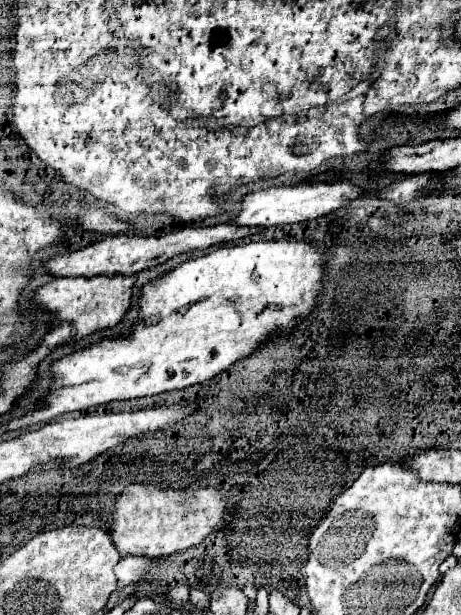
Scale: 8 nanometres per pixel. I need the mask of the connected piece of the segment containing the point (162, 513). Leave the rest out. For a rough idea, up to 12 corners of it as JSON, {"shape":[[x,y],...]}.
{"shape":[[130,484],[116,498],[120,554],[170,556],[224,516],[222,488]]}

